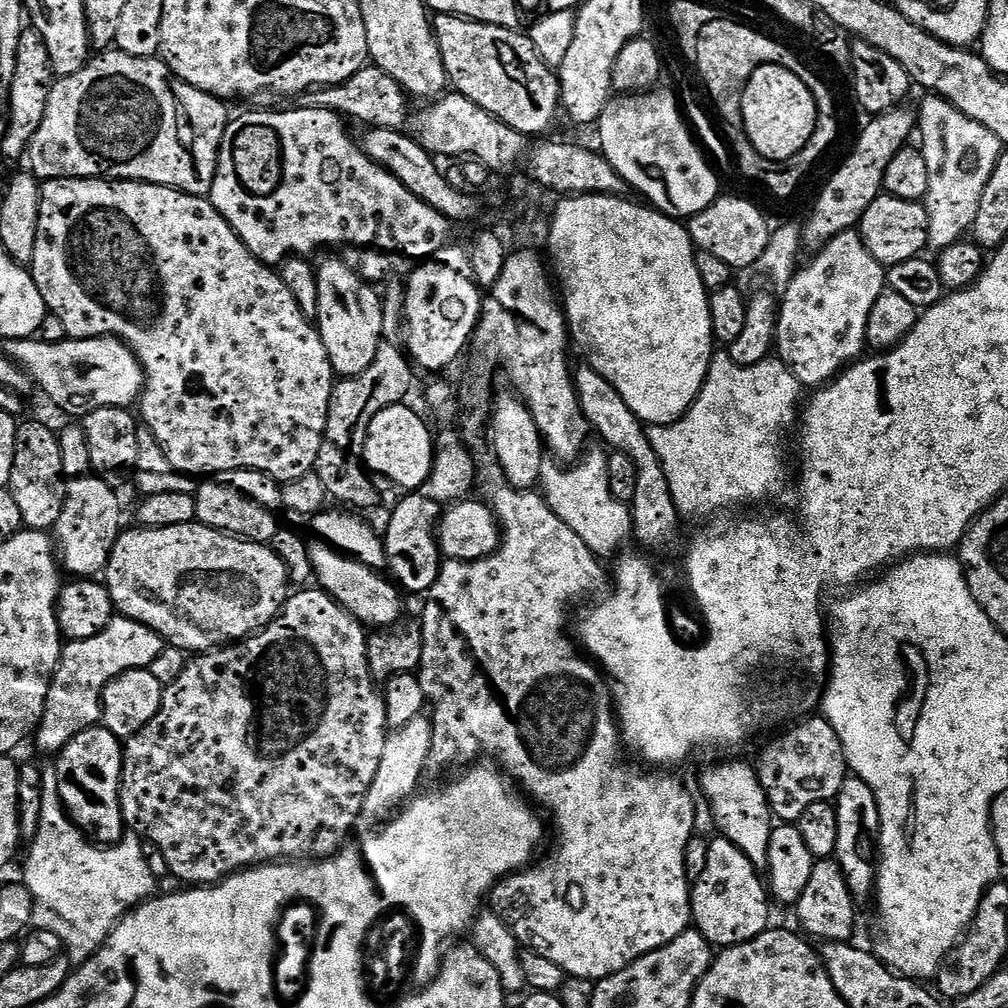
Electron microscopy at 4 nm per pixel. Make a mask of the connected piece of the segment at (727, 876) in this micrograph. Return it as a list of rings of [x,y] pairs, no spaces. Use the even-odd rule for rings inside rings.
[[[723,838],[713,839],[708,845],[706,854],[706,870],[691,885],[692,889],[692,924],[695,931],[701,932],[710,943],[717,949],[733,948],[736,944],[745,944],[751,940],[756,940],[764,932],[769,931],[768,924],[768,904],[770,905],[770,892],[762,879],[761,873],[734,846],[734,842]]]

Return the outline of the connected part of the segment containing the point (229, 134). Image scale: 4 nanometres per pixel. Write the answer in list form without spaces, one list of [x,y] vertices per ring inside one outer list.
[[[289,107],[289,112],[248,112],[245,116],[233,115],[228,121],[224,137],[220,143],[220,153],[216,163],[216,173],[210,199],[212,204],[226,218],[226,222],[236,232],[236,236],[254,254],[258,259],[269,266],[279,266],[289,258],[308,258],[311,252],[316,252],[319,248],[341,248],[342,259],[348,263],[363,280],[377,282],[383,276],[391,274],[395,268],[403,266],[407,260],[416,260],[412,262],[423,262],[436,255],[438,250],[442,250],[449,243],[448,235],[451,234],[453,225],[438,210],[434,210],[422,198],[410,194],[394,174],[390,174],[382,166],[374,163],[359,143],[352,141],[352,136],[348,133],[349,125],[345,117],[330,110],[310,110],[309,108]]]

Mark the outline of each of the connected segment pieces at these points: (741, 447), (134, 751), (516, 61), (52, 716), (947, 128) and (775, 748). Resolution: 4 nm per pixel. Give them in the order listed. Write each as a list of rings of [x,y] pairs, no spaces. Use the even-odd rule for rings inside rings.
[[[717,351],[712,358],[712,364],[708,368],[708,373],[704,379],[704,385],[700,391],[700,397],[693,402],[692,407],[672,424],[663,425],[664,448],[662,446],[662,459],[666,478],[670,482],[670,490],[674,494],[674,502],[681,517],[688,516],[708,516],[712,518],[717,515],[719,508],[736,508],[739,504],[756,504],[759,500],[764,500],[767,496],[772,496],[780,488],[780,480],[788,476],[788,460],[784,457],[784,431],[787,428],[795,429],[798,424],[798,413],[802,408],[800,400],[802,386],[798,378],[784,365],[784,361],[779,358],[769,358],[758,362],[754,366],[742,366],[732,361],[731,355],[727,351]]]
[[[311,586],[305,592],[293,591],[285,600],[283,608],[277,616],[266,625],[263,630],[256,633],[255,636],[249,636],[246,640],[233,642],[223,648],[215,649],[211,652],[205,652],[197,655],[195,658],[189,659],[185,663],[182,674],[178,674],[178,678],[173,684],[167,685],[164,690],[164,697],[160,703],[158,714],[154,714],[154,718],[150,718],[150,722],[138,734],[127,737],[126,743],[123,745],[124,750],[124,769],[120,775],[120,809],[124,815],[125,825],[133,833],[143,838],[147,843],[157,847],[162,852],[169,873],[188,886],[207,886],[209,884],[219,884],[226,876],[231,876],[233,872],[243,872],[245,868],[254,868],[262,864],[270,864],[273,862],[308,862],[313,858],[324,858],[329,854],[335,853],[337,849],[345,843],[344,840],[348,836],[348,831],[353,827],[357,827],[360,811],[362,810],[362,802],[366,790],[370,790],[370,782],[374,782],[374,774],[378,774],[378,762],[382,762],[382,750],[386,750],[386,738],[390,731],[386,722],[386,706],[384,705],[384,697],[381,689],[370,679],[368,675],[368,659],[366,658],[366,646],[368,645],[369,633],[366,631],[365,625],[354,619],[335,598],[323,588],[319,586]]]
[[[442,15],[435,17],[434,31],[436,41],[440,44],[444,69],[448,72],[451,87],[455,91],[470,98],[470,102],[478,102],[482,110],[524,136],[540,138],[547,133],[544,131],[556,120],[556,108],[558,112],[561,107],[560,81],[557,73],[540,59],[534,45],[523,31],[493,24],[479,24],[462,16]]]
[[[116,614],[94,638],[69,640],[63,645],[56,673],[48,685],[44,716],[34,733],[34,741],[44,752],[59,754],[82,730],[97,727],[102,720],[100,698],[104,687],[123,672],[135,668],[151,669],[154,658],[162,654],[166,641],[142,622]]]
[[[932,94],[927,97],[921,108],[918,108],[918,140],[926,158],[926,170],[930,170],[930,186],[922,201],[928,210],[928,242],[933,249],[939,250],[957,243],[960,236],[969,231],[974,222],[974,214],[978,214],[978,202],[982,202],[982,190],[986,190],[986,182],[990,182],[990,174],[994,174],[994,166],[1002,151],[1000,139],[982,122],[974,122],[959,112],[953,104]]]
[[[813,714],[793,723],[785,732],[788,733],[781,740],[772,740],[765,746],[764,753],[760,756],[760,764],[758,763],[758,771],[773,817],[780,822],[796,822],[799,821],[802,810],[806,810],[806,806],[814,806],[814,802],[823,800],[835,801],[850,773],[842,742],[838,734],[834,734],[834,726],[830,726],[830,722],[824,719],[823,715]]]

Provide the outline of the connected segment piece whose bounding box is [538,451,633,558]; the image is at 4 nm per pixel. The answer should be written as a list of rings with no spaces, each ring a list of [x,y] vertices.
[[[605,451],[602,452],[597,454],[596,464],[581,459],[571,466],[564,467],[555,459],[545,459],[538,488],[550,510],[554,510],[554,514],[558,514],[558,518],[562,518],[562,522],[566,522],[566,526],[570,526],[570,530],[574,530],[574,534],[578,534],[578,538],[582,538],[582,542],[590,546],[592,553],[607,558],[612,555],[615,557],[621,551],[620,543],[626,538],[629,539],[633,524],[629,505],[615,502],[600,505],[602,482],[609,478],[608,456]]]

